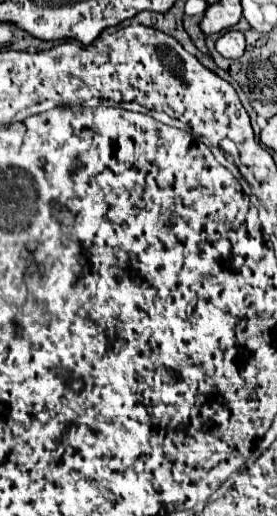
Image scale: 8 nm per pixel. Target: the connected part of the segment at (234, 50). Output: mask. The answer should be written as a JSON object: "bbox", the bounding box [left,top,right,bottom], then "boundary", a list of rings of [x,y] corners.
{"bbox":[215,30,245,58],"boundary":[[[229,30],[217,40],[215,46],[225,58],[241,58],[245,52],[245,36],[237,30]]]}

